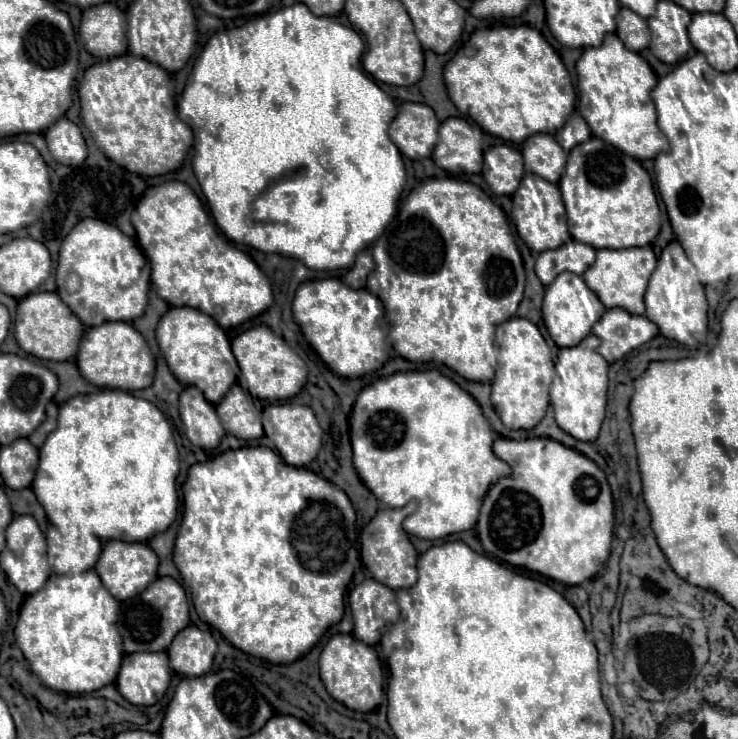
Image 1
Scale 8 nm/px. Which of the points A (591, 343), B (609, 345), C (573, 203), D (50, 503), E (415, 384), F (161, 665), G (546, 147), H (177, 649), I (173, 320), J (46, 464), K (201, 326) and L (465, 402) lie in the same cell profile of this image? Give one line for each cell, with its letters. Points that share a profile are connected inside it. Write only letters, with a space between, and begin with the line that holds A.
A
B
C
D J
E L
F
G
H
I K

